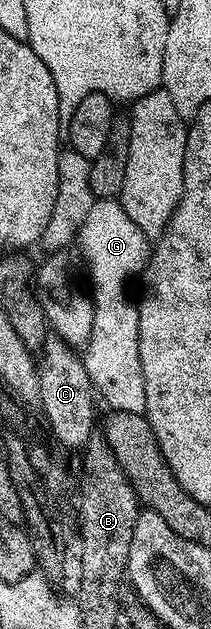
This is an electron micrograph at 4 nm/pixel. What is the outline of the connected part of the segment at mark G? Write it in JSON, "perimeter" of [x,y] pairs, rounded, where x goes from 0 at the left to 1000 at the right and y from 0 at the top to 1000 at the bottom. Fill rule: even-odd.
{"perimeter":[[[445,316],[360,377],[384,388],[384,401],[422,418],[422,445],[441,450],[431,475],[441,479],[441,517],[431,537],[403,545],[393,571],[403,587],[431,601],[455,628],[488,638],[502,650],[602,658],[673,658],[697,645],[697,614],[678,614],[678,576],[659,576],[659,499],[649,483],[611,472],[611,444],[664,440],[706,418],[716,399],[711,377],[602,340],[602,334],[550,316]]]}

